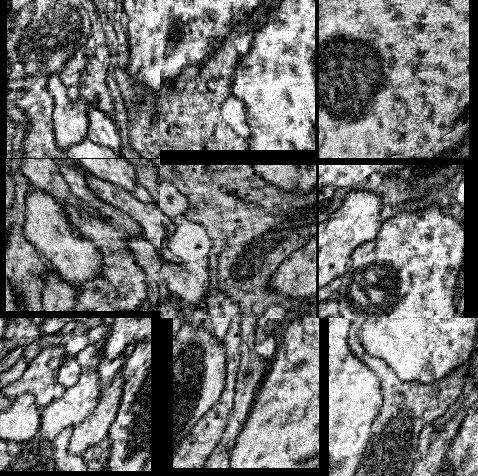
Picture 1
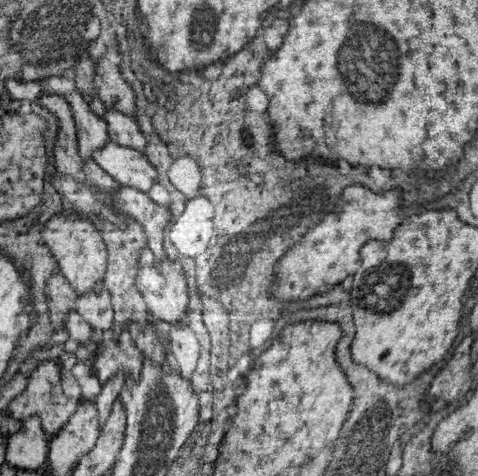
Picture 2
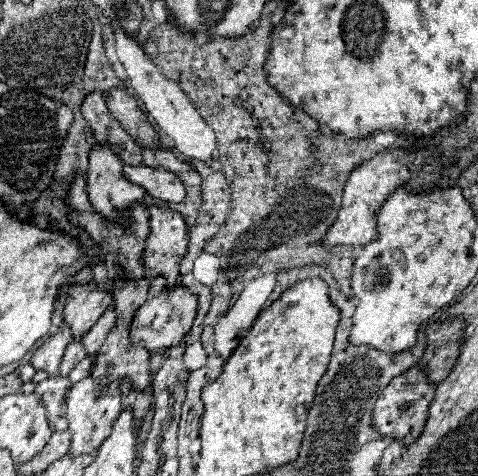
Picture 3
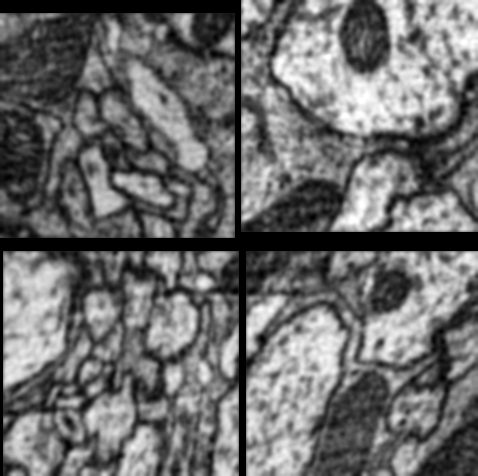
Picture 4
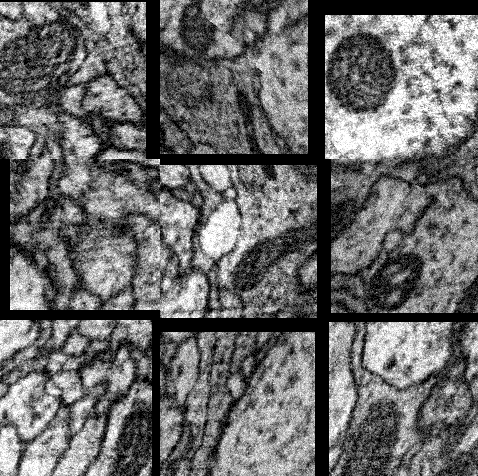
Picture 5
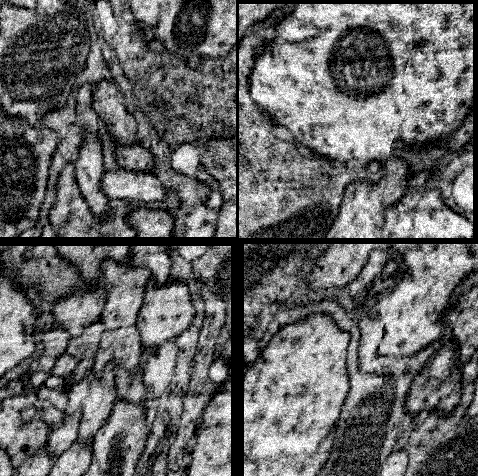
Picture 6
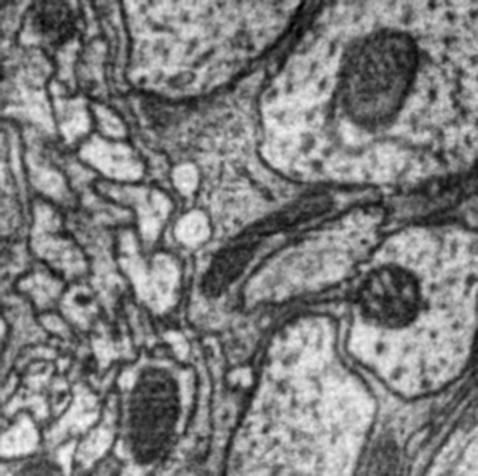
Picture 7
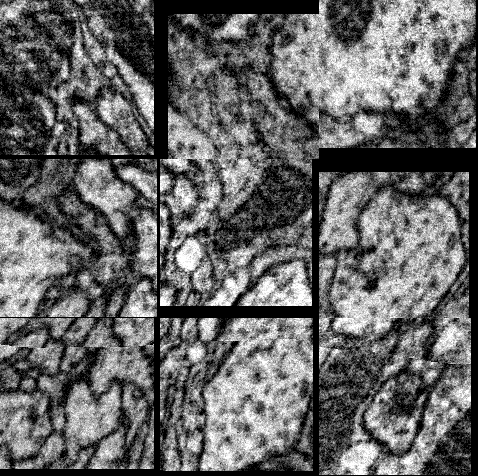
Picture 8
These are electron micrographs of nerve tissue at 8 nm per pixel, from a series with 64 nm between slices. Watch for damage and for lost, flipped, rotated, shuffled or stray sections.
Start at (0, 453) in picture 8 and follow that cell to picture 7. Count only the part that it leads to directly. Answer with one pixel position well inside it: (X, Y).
(22, 439)

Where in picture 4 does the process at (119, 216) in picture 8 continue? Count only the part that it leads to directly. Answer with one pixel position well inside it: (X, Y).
(105, 201)

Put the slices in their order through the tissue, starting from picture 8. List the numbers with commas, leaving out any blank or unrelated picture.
8, 3, 4, 6, 5, 2, 1, 7

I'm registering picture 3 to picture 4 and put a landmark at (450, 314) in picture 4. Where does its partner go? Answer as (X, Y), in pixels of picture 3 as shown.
(441, 307)

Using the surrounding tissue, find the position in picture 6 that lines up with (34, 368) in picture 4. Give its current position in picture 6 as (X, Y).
(5, 366)

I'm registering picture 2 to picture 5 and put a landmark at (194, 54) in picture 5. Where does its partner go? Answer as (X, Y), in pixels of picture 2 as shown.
(197, 52)

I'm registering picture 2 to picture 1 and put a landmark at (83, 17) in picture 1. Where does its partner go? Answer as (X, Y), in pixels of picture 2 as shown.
(87, 10)

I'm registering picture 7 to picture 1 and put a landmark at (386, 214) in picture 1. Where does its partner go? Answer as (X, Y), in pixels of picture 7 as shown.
(403, 219)

